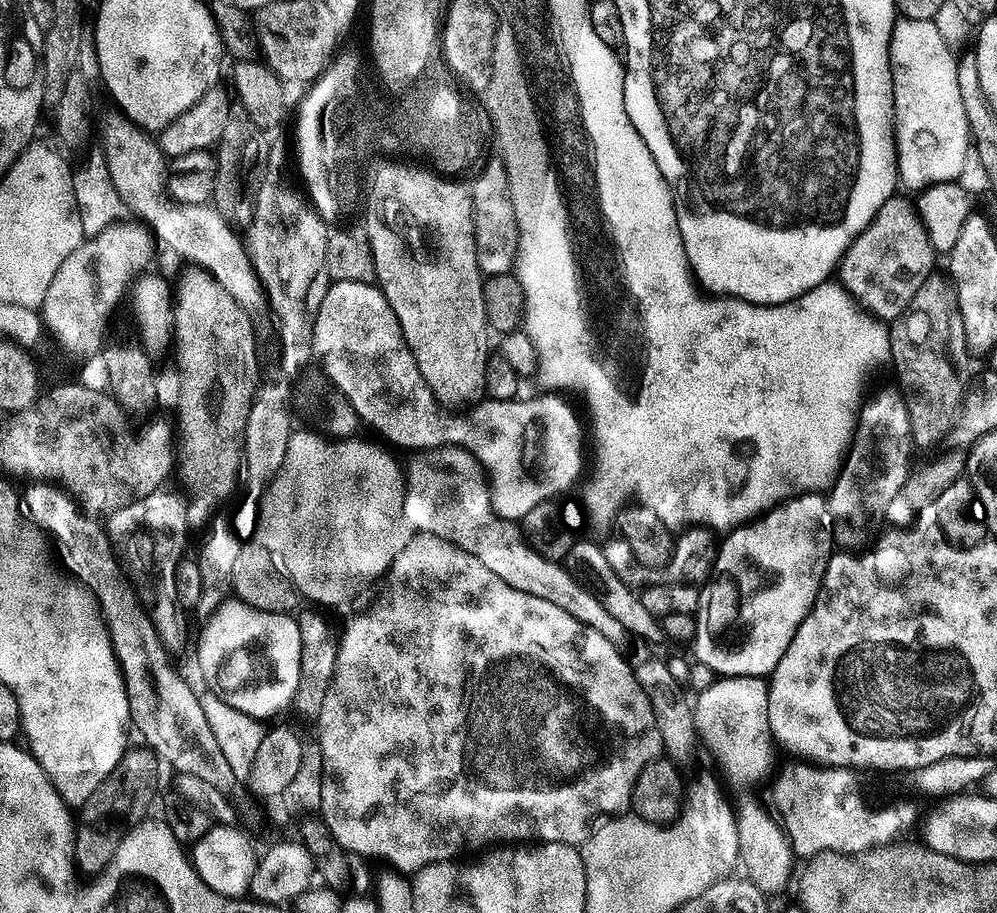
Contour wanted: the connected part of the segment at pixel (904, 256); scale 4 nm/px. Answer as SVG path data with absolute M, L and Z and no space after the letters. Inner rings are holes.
M894 194L878 214L852 239L838 265L838 280L845 292L868 315L881 322L896 320L912 307L922 282L933 275L932 263L938 260L927 234L913 207Z

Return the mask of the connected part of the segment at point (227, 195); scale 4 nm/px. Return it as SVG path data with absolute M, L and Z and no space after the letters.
M243 114L233 115L226 122L226 130L222 130L222 138L214 149L216 159L216 181L214 182L211 203L218 214L233 229L247 229L252 221L256 205L256 191L264 177L264 169L268 167L270 147L265 129Z

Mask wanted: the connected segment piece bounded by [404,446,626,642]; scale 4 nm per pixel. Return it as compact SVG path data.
M445 446L413 456L416 457L406 464L406 472L412 475L412 492L404 489L405 525L409 529L429 532L466 550L466 554L474 554L482 566L498 574L498 578L514 586L514 590L554 602L554 606L566 610L566 614L578 618L578 622L598 630L608 640L620 642L620 639L625 639L623 626L607 612L602 602L598 602L588 587L580 583L563 563L538 554L517 521L504 520L492 509L492 493L486 473L466 449Z

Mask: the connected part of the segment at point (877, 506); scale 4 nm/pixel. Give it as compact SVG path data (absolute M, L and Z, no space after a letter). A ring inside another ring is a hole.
M897 389L882 390L861 405L856 416L853 437L841 467L827 495L828 509L832 516L833 543L842 550L852 550L865 545L881 529L885 512L893 497L904 486L912 471L910 456L914 453L909 412L904 397Z

